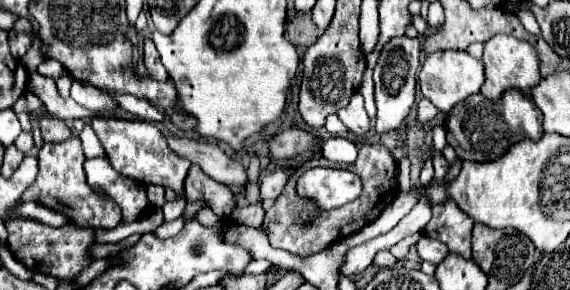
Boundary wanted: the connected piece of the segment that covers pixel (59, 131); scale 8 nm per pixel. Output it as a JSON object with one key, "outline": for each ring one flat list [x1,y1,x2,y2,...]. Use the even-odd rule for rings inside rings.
{"outline":[[32,111,30,113,32,119,36,119,40,123,40,131,42,131,42,139,50,141,50,143,60,143,64,139,68,139,72,135,72,129,58,117,50,115,50,113,38,113]]}

